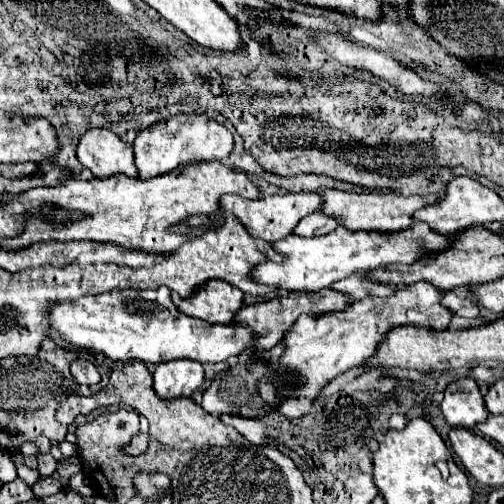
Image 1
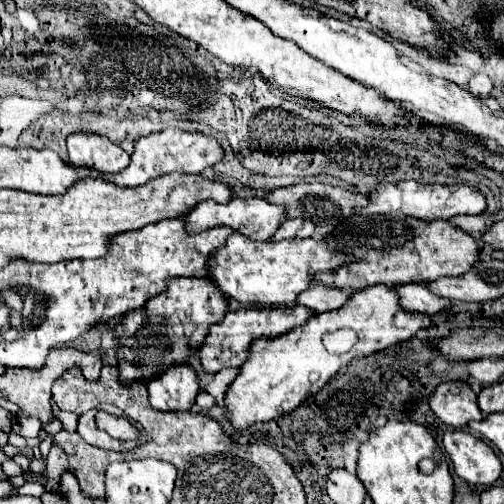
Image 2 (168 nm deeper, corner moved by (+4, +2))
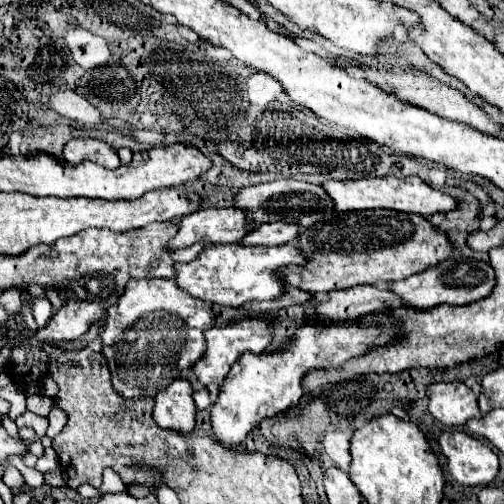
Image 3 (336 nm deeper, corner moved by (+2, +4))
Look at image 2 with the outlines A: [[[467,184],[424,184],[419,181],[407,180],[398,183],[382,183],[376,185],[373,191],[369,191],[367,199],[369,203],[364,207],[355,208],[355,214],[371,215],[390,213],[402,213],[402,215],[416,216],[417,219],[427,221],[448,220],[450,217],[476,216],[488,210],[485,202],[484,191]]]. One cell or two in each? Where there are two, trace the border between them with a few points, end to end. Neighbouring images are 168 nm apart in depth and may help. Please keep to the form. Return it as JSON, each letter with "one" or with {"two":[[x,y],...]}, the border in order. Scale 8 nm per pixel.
{"A":"one"}

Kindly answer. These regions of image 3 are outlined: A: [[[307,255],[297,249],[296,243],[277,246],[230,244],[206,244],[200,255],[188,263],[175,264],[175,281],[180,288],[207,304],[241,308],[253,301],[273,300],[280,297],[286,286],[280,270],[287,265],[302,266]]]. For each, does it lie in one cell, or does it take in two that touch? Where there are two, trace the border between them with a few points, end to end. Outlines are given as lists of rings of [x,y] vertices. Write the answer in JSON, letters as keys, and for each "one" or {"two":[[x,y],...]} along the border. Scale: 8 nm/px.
{"A":"one"}

